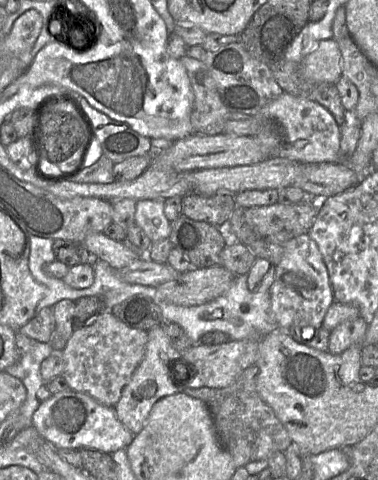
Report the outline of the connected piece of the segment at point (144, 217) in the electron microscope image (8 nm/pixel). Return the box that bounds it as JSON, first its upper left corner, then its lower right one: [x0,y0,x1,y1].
[135,200,171,241]

